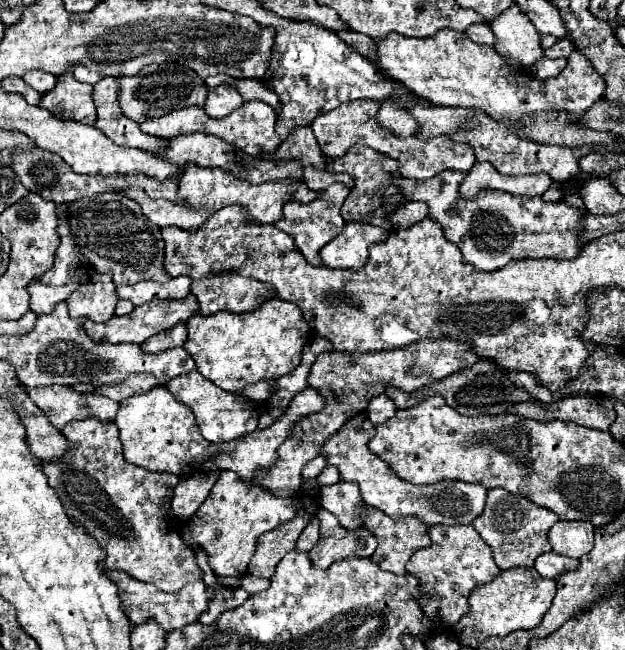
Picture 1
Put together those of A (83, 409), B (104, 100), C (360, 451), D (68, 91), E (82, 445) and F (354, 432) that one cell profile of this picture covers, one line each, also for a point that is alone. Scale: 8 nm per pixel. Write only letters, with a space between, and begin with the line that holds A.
A
B
C F
D
E

